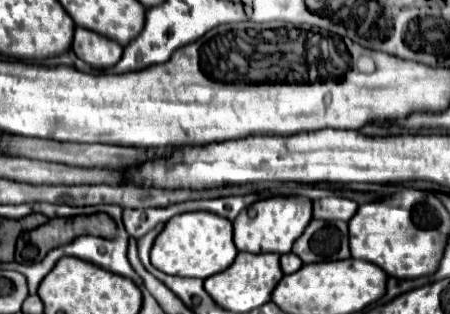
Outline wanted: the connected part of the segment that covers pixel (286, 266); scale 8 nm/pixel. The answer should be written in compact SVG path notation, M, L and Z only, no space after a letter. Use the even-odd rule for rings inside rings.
M285 253L285 255L281 255L281 269L283 269L285 275L299 271L301 265L303 265L303 263L301 263L301 259L299 259L297 255L293 255L293 253Z

